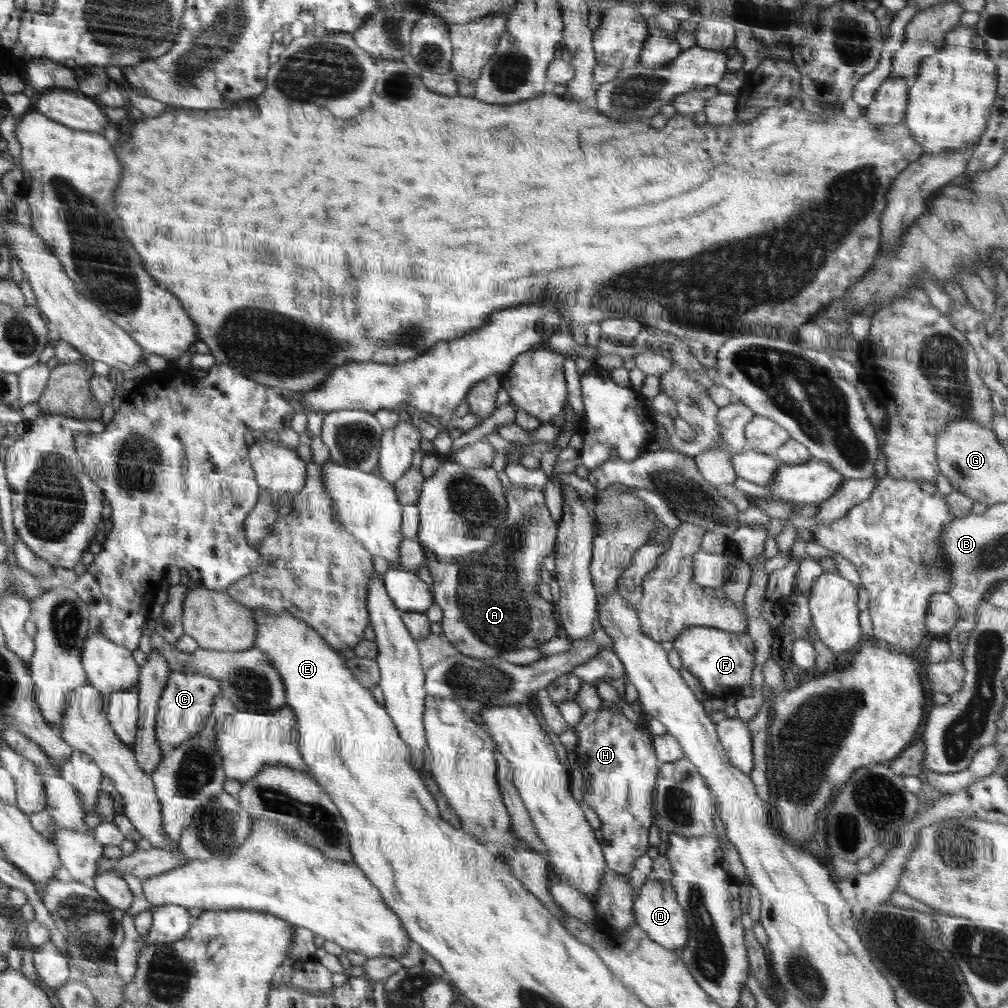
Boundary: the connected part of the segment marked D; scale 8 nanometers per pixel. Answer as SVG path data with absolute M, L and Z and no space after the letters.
M646 879L633 902L635 924L655 943L680 952L688 940L687 918L684 909L675 899L675 890L669 881Z

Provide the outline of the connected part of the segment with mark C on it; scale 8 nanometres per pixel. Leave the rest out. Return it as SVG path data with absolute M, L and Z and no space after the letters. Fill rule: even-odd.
M172 670L159 700L156 719L156 742L177 747L181 742L194 736L201 728L210 724L216 714L213 712L213 700L221 694L217 680L201 672Z

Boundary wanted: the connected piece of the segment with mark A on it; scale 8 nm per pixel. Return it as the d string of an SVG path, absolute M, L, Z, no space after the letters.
M518 488L506 495L506 522L498 530L496 544L484 552L474 552L473 555L462 556L450 563L442 563L425 547L426 572L434 602L442 609L442 630L460 653L476 659L498 658L505 650L522 650L537 648L536 644L544 644L548 640L561 635L558 617L551 602L544 600L538 594L538 584L541 582L544 570L544 559L554 553L557 541L558 524L552 520L540 488Z

